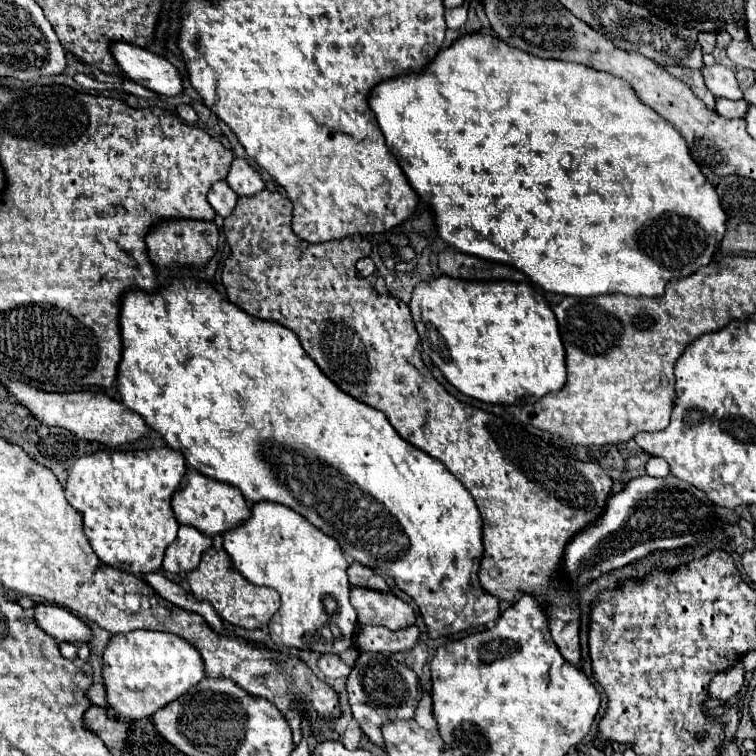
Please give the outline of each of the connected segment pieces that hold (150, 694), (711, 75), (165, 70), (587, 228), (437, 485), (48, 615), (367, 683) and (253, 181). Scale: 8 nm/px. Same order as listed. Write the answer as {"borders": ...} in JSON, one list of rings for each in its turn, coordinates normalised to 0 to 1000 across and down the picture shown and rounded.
{"borders":[[[[176,833],[147,841],[136,860],[134,892],[144,934],[160,947],[184,952],[202,947],[208,939],[263,905],[266,897],[271,897],[271,881],[247,847],[218,836]]],[[[946,82],[943,87],[933,87],[930,85],[927,95],[933,101],[935,116],[940,119],[940,124],[946,130],[951,130],[951,127],[959,127],[964,132],[980,132],[983,130],[983,122],[975,114],[975,106],[972,106],[972,98],[970,98],[967,90],[954,87],[954,85]]],[[[149,58],[147,69],[171,106],[216,127],[234,127],[242,122],[237,93],[216,74],[176,58]]],[[[618,45],[594,63],[583,66],[560,95],[544,101],[536,98],[493,116],[488,140],[496,148],[512,193],[525,206],[541,243],[549,249],[554,262],[573,275],[581,312],[615,336],[636,339],[639,344],[652,344],[689,357],[702,370],[702,376],[718,386],[766,394],[813,386],[869,394],[877,392],[885,370],[914,365],[927,352],[940,349],[948,323],[956,317],[962,283],[954,275],[946,249],[933,235],[925,217],[914,209],[906,183],[890,169],[890,164],[851,138],[848,130],[840,127],[837,116],[827,111],[827,106],[803,95],[758,82],[718,79],[681,66],[647,45]]],[[[229,370],[226,378],[216,381],[210,389],[194,389],[184,384],[165,389],[165,394],[160,397],[160,447],[163,447],[163,474],[155,495],[155,516],[160,521],[160,532],[171,542],[189,550],[194,563],[210,571],[213,579],[221,585],[221,590],[226,590],[229,595],[239,595],[253,619],[258,619],[261,624],[282,635],[316,646],[324,661],[329,664],[340,667],[356,661],[388,672],[393,680],[406,685],[414,696],[440,709],[448,717],[451,728],[464,741],[491,749],[501,759],[517,762],[525,770],[525,775],[533,783],[538,783],[546,791],[546,796],[554,802],[554,810],[560,815],[560,823],[570,844],[604,839],[623,828],[634,828],[660,817],[660,794],[636,778],[631,762],[636,735],[639,735],[639,714],[636,714],[639,688],[626,656],[620,656],[615,643],[578,606],[570,606],[560,595],[533,582],[517,566],[507,545],[464,526],[462,521],[448,516],[438,503],[433,503],[433,497],[422,489],[422,484],[403,468],[398,452],[388,439],[382,439],[382,434],[329,418],[311,402],[298,399],[292,389],[276,376],[258,373],[258,370],[245,370],[245,373]]],[[[46,799],[46,825],[70,841],[75,849],[97,849],[97,852],[110,852],[118,849],[120,833],[118,828],[94,812],[91,807],[70,799]]],[[[478,862],[459,899],[459,915],[462,915],[462,931],[467,939],[467,950],[475,955],[480,971],[504,992],[509,992],[504,960],[517,952],[546,950],[549,937],[557,926],[554,913],[557,913],[554,897],[546,886],[541,886],[536,878],[509,865],[501,865],[501,862]]],[[[321,209],[308,212],[308,217],[303,222],[303,233],[298,235],[298,241],[316,259],[335,259],[335,257],[340,257],[351,249],[351,241],[348,241],[345,230]]]]}

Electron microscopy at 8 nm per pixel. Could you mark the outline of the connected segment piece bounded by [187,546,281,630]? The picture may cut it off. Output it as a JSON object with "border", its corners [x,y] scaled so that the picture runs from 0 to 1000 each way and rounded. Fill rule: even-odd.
{"border":[[[276,725],[269,730],[263,749],[247,759],[247,770],[253,775],[253,783],[261,788],[261,794],[274,794],[282,799],[282,804],[290,810],[290,815],[306,825],[321,828],[321,831],[348,831],[356,825],[366,804],[372,802],[372,794],[361,778],[337,775],[329,767],[319,762],[319,757],[306,749],[300,730],[295,725]]]}

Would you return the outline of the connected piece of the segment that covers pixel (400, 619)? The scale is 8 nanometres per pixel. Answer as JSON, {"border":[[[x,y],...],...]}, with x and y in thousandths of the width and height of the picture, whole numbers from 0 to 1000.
{"border":[[[464,778],[464,799],[475,812],[475,825],[501,825],[517,833],[528,833],[549,823],[544,802],[520,788],[517,783]]]}

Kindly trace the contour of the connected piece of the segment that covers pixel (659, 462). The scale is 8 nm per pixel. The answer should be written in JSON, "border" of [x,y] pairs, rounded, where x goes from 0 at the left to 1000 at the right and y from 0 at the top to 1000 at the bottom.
{"border":[[[864,603],[864,606],[856,608],[853,622],[856,622],[856,627],[861,627],[861,630],[882,630],[882,627],[885,627],[885,614],[882,614],[877,606]]]}

